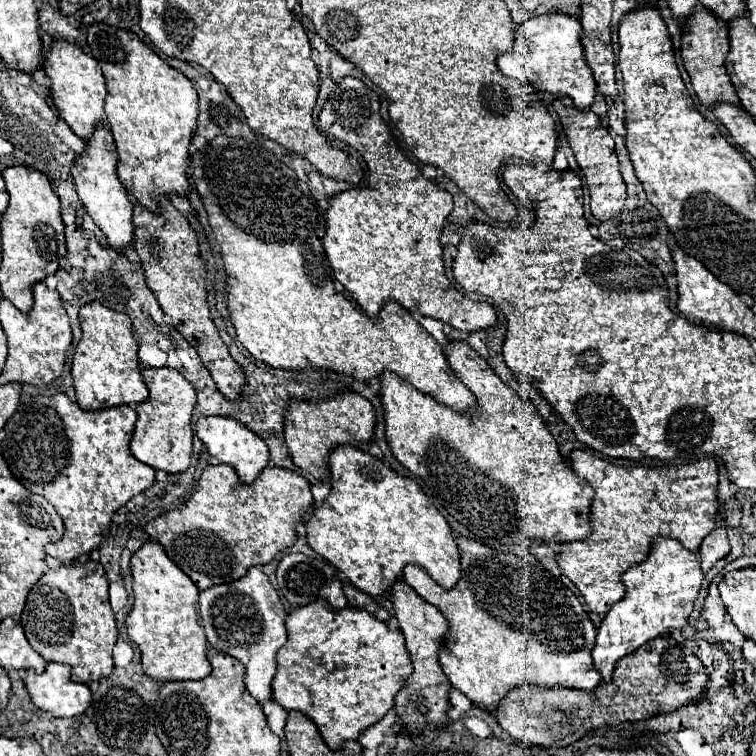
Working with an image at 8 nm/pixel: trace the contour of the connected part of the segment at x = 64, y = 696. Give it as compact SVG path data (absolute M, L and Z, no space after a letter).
M48 662L42 674L28 670L24 686L32 702L56 718L78 716L90 706L92 700L88 684L72 682L70 668L58 662Z

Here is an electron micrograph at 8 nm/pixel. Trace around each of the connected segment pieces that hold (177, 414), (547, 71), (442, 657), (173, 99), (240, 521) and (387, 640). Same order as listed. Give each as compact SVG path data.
M144 368L142 378L150 390L148 400L136 406L138 422L130 440L130 452L142 464L154 470L164 470L168 474L184 472L190 466L192 456L192 410L196 404L196 392L190 382L186 382L172 368Z
M546 12L532 16L516 30L512 52L500 54L496 58L496 64L504 76L518 78L524 84L536 86L550 94L570 96L576 108L588 110L596 96L596 82L584 58L580 30L580 20L562 12Z
M458 536L456 542L462 570L456 588L444 590L432 582L424 568L414 564L408 564L402 572L406 584L410 584L426 602L436 606L448 620L448 636L438 654L438 660L452 686L466 694L472 704L490 712L496 710L508 690L524 682L536 686L570 686L586 692L596 690L600 684L600 674L594 670L590 656L596 640L596 628L578 596L556 576L552 576L532 554L520 558L508 552L496 552L490 546L484 546L466 536Z
M90 24L86 34L90 54L98 60L106 80L106 120L118 150L118 178L148 210L160 210L156 198L176 192L188 194L188 146L196 130L198 94L194 84L168 66L134 32L108 24Z
M228 464L206 466L194 494L178 508L170 510L144 528L152 540L160 542L190 580L206 590L216 584L242 578L250 566L268 564L280 550L296 542L294 524L314 506L310 484L304 476L288 468L266 466L252 484L240 482Z
M324 600L296 608L286 618L288 640L276 654L276 674L272 680L272 698L284 710L298 710L308 716L322 734L328 748L336 750L344 740L356 740L362 730L380 722L394 704L394 696L412 674L410 654L404 646L404 634L392 630L386 622L360 608L336 610Z

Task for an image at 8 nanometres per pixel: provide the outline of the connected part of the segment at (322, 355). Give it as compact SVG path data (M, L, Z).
M212 138L212 142L192 154L190 166L194 188L208 212L208 224L222 248L230 322L236 338L254 358L274 368L330 368L360 380L378 378L384 370L390 370L454 410L464 412L468 406L474 406L474 394L448 368L442 346L408 310L398 302L386 302L378 318L370 318L334 288L334 276L322 246L326 234L324 210L318 206L308 184L272 150L266 150L260 142L246 142L244 138Z

